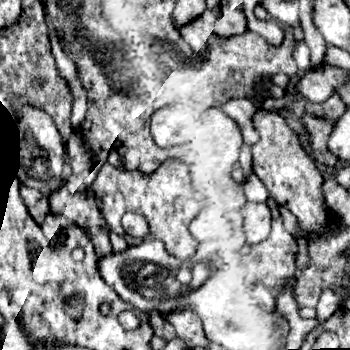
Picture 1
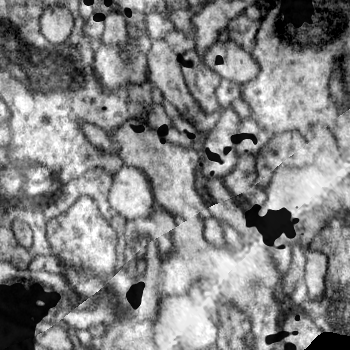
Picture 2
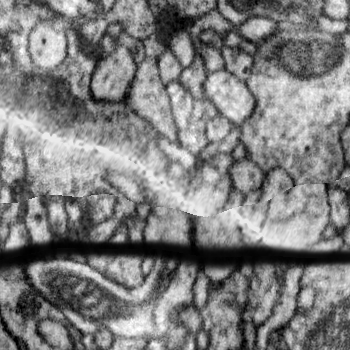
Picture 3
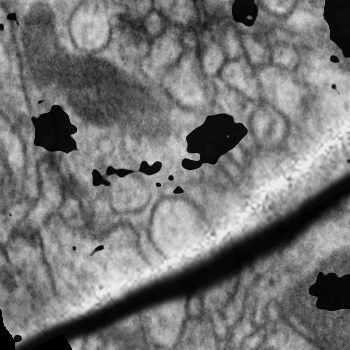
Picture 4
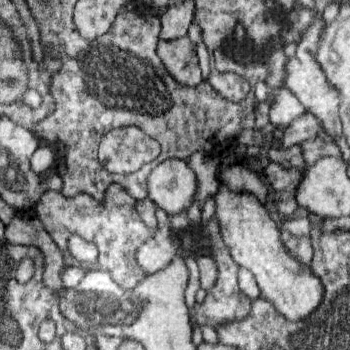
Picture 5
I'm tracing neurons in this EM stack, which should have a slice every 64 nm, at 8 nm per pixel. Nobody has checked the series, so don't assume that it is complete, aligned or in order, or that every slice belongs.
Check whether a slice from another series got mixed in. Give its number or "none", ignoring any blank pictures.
none

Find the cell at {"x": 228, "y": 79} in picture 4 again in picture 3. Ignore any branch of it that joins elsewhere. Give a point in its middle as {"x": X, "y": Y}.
{"x": 192, "y": 78}

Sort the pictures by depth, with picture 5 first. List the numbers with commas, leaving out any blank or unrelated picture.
5, 1, 4, 3, 2

